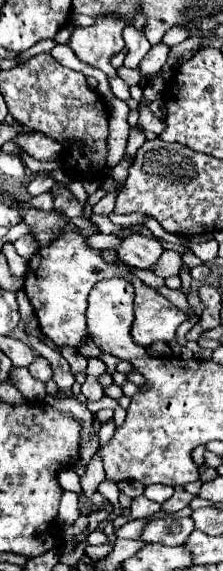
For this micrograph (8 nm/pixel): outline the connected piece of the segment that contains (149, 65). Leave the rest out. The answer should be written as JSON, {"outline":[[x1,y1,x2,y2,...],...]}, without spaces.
{"outline":[[159,43,155,47,149,49,149,53,145,55,145,59,139,63,139,73,141,73,141,79,147,79,149,75,155,75,163,69,165,61,167,61,167,53,169,53,169,47]]}

